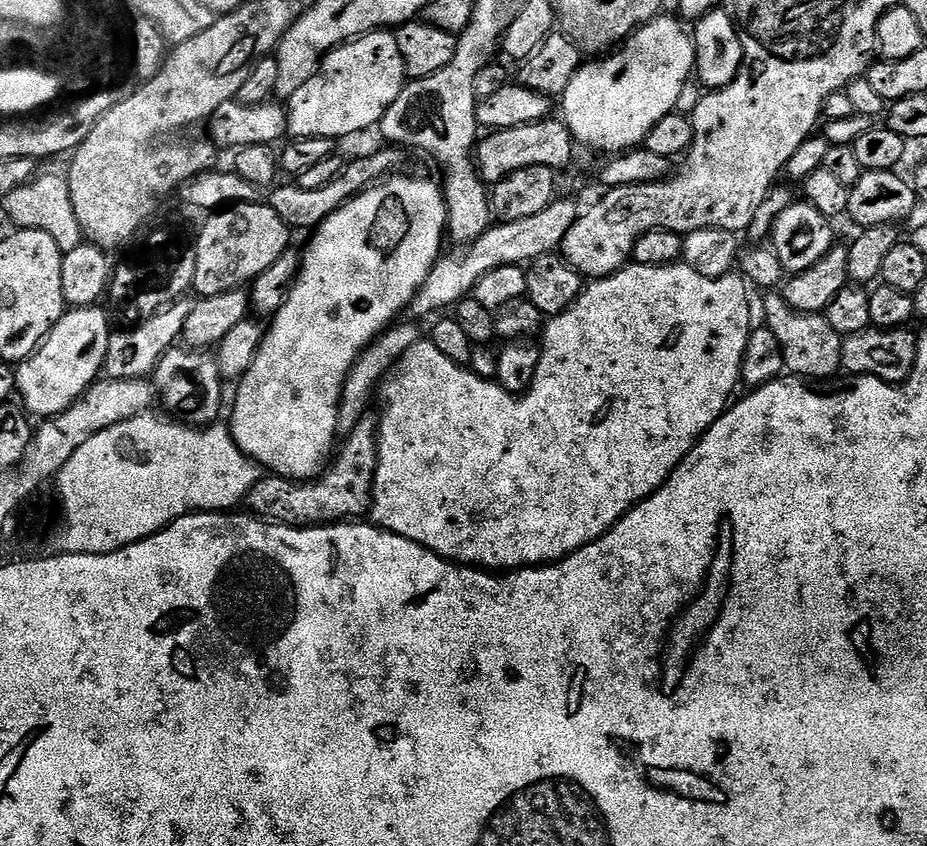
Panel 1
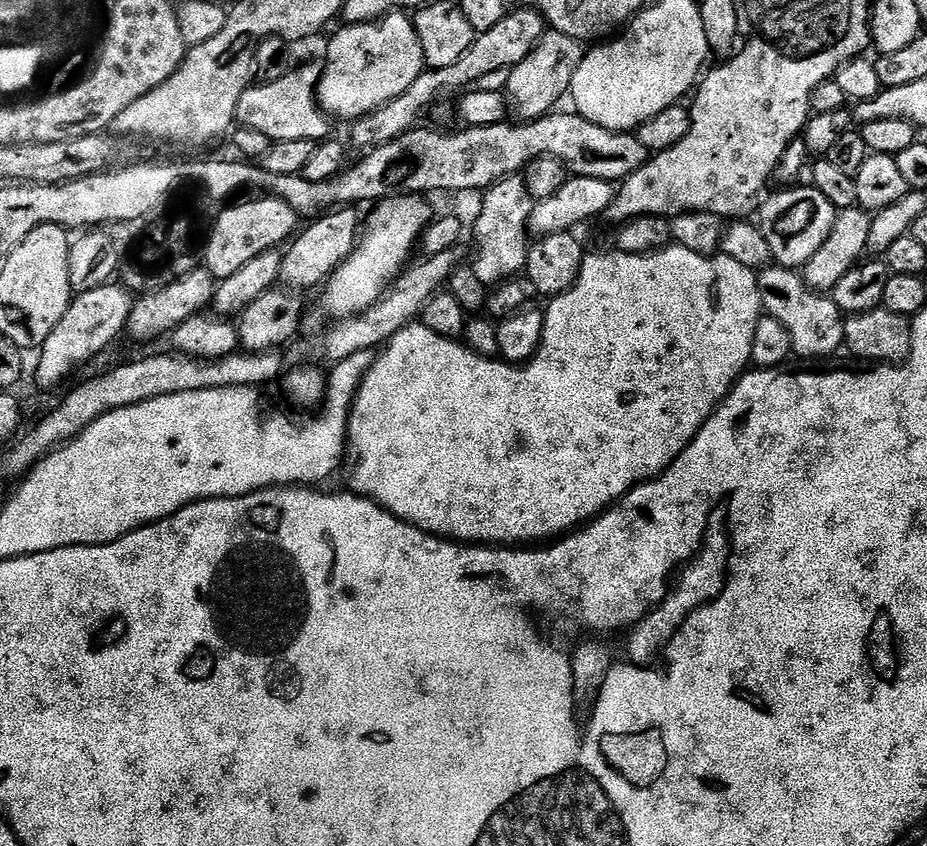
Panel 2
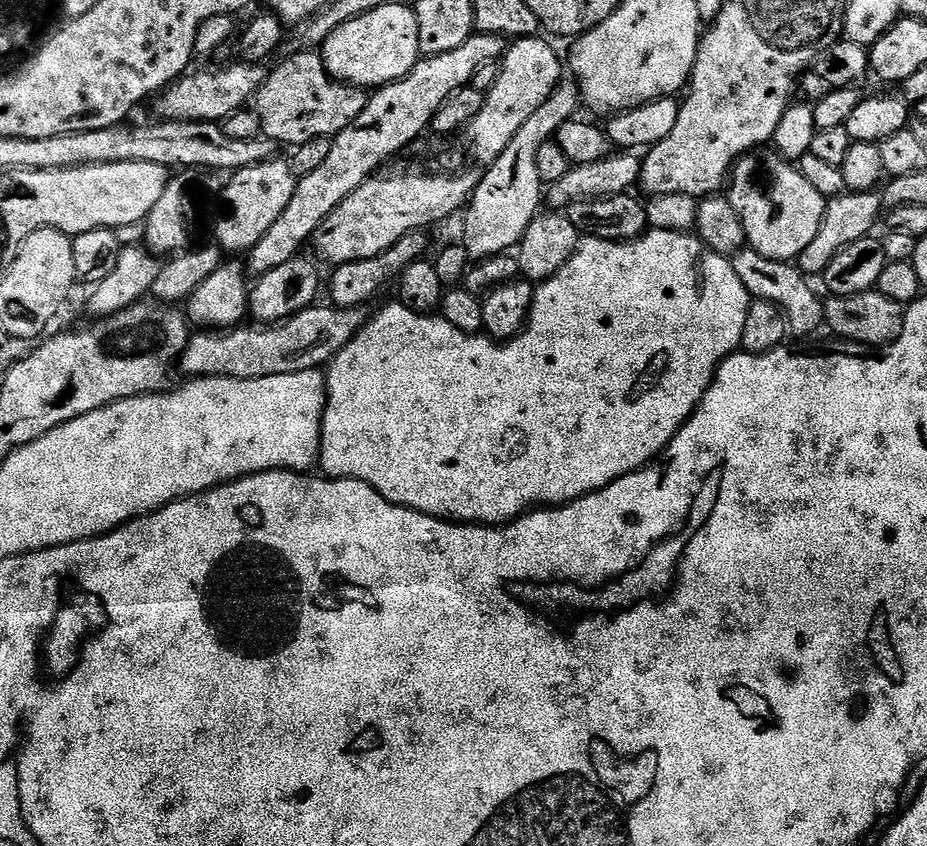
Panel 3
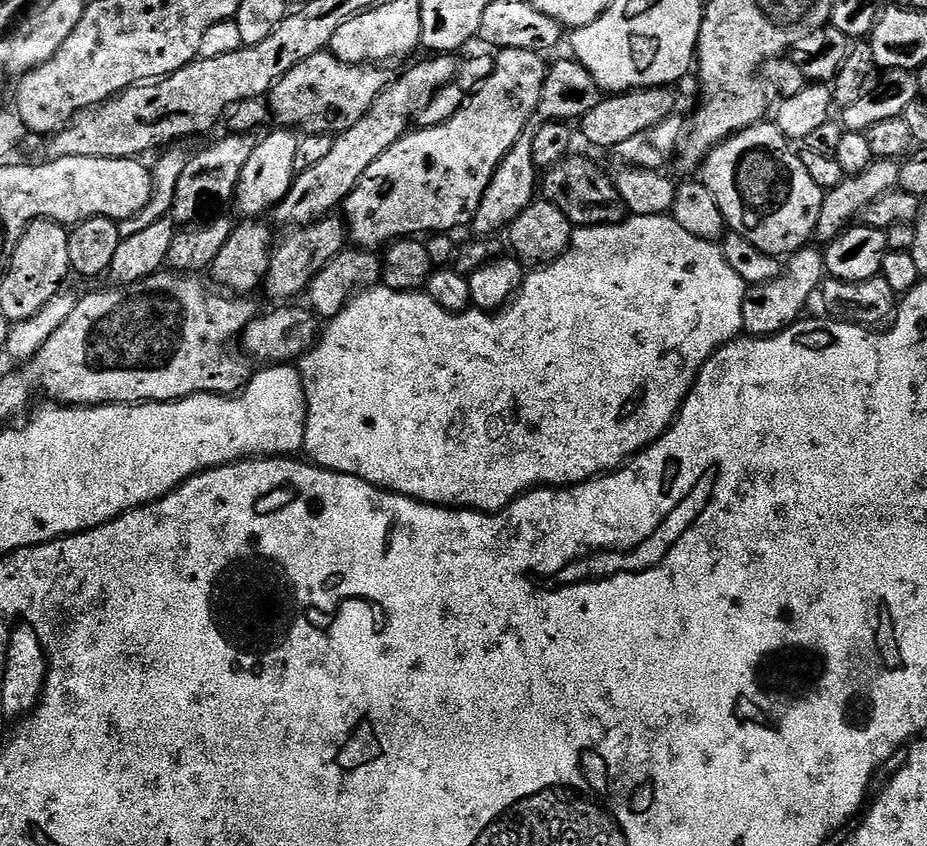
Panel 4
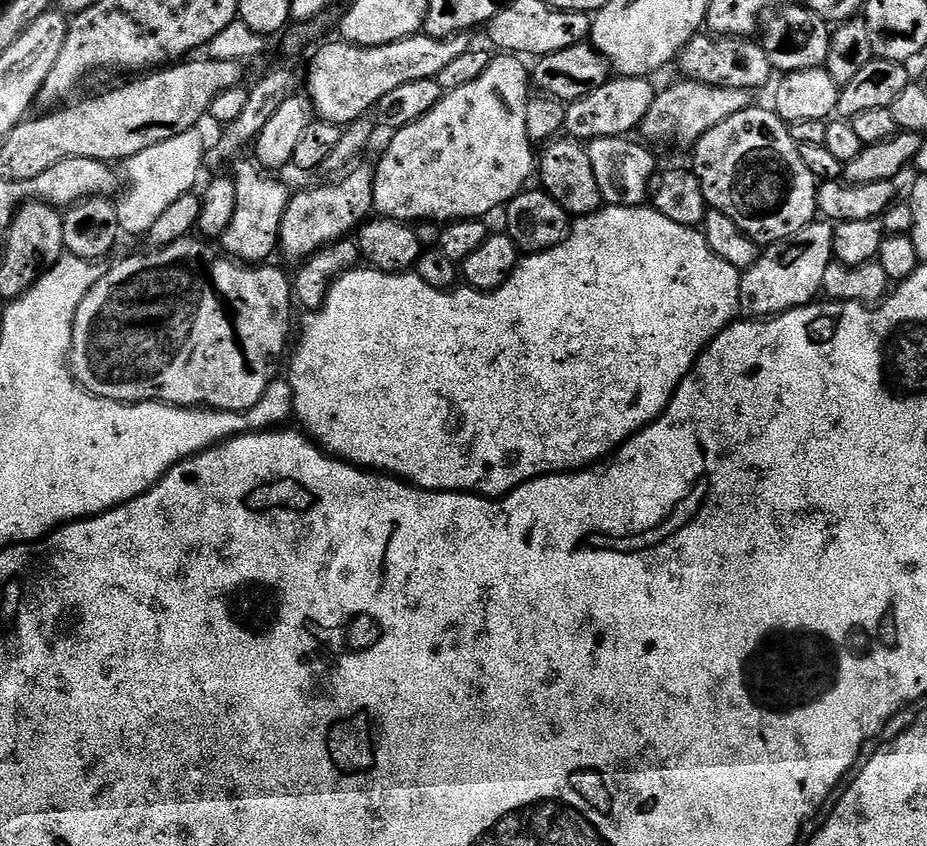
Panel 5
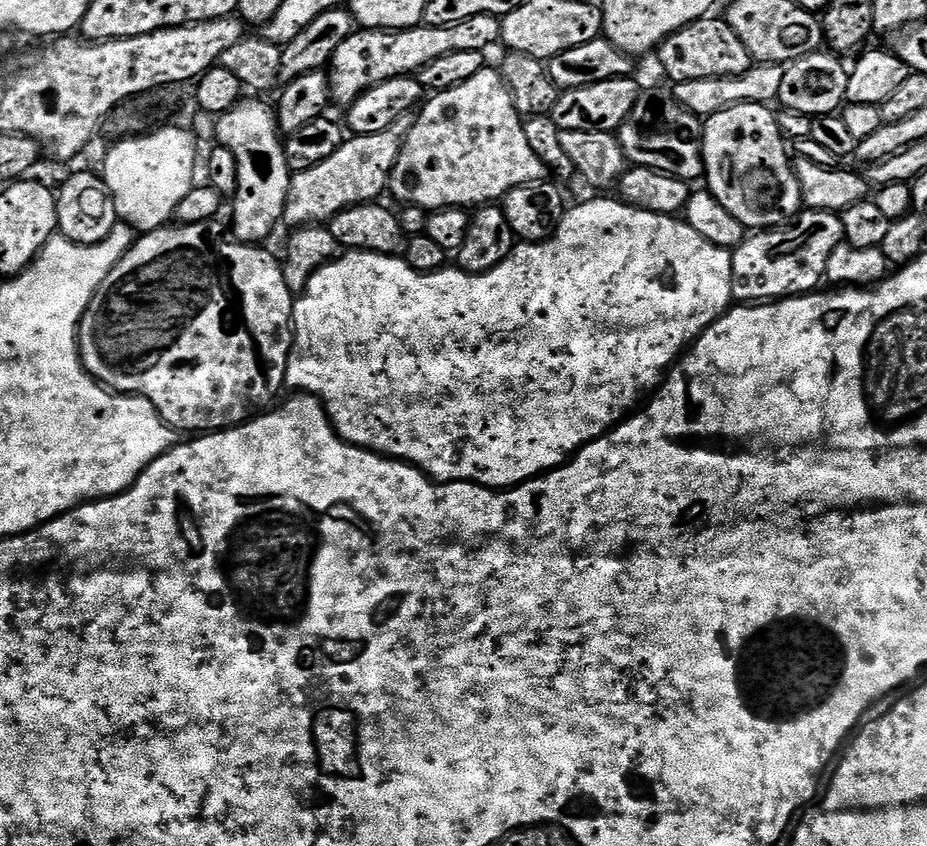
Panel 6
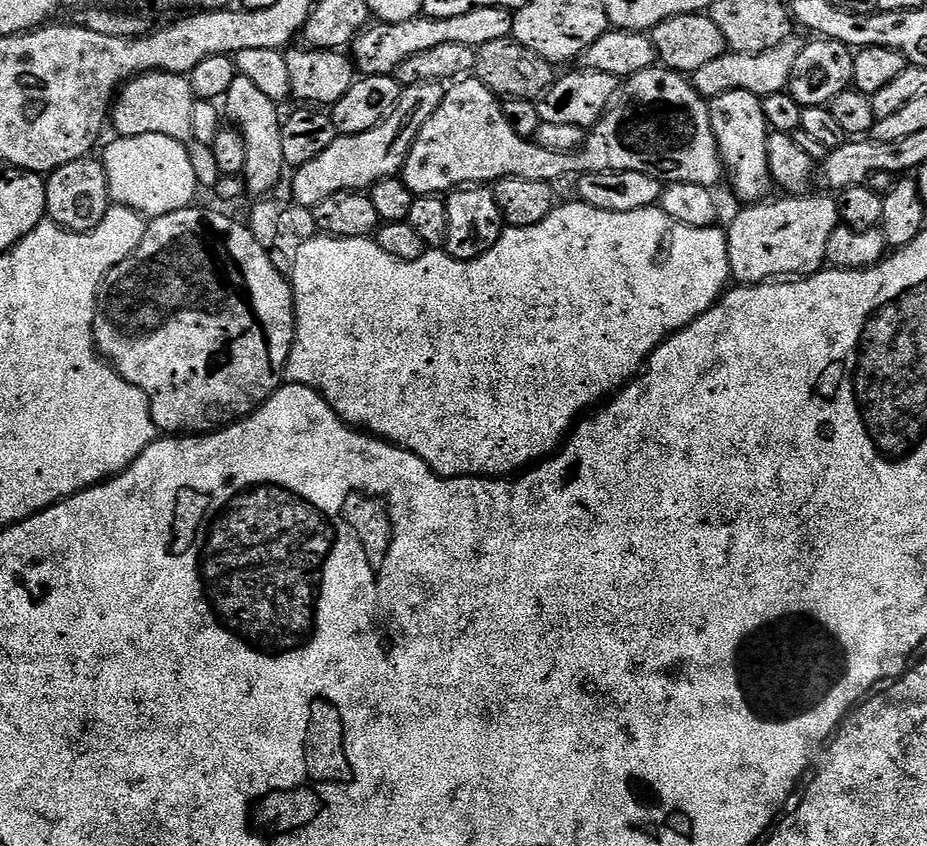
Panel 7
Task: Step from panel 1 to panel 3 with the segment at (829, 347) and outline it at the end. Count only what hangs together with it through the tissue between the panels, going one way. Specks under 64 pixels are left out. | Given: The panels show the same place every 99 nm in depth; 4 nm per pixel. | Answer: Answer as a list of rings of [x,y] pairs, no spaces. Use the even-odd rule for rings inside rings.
[[[747,246],[731,257],[734,274],[742,278],[742,286],[746,286],[749,297],[757,300],[768,300],[776,305],[788,322],[789,333],[795,336],[808,336],[816,332],[824,324],[824,300],[816,297],[809,281],[795,263],[782,260],[771,260]]]

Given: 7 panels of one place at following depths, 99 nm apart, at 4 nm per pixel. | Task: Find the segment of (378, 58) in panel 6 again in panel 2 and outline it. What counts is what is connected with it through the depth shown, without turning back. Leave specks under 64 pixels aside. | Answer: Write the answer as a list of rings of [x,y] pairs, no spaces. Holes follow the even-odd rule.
[[[300,68],[297,72],[285,71],[282,76],[268,83],[253,83],[244,89],[242,98],[238,98],[236,107],[235,123],[241,124],[244,128],[249,128],[249,133],[263,138],[268,142],[281,140],[282,142],[298,142],[299,140],[310,140],[313,142],[323,142],[329,139],[328,124],[329,117],[323,115],[317,107],[316,86],[320,83],[321,69]]]

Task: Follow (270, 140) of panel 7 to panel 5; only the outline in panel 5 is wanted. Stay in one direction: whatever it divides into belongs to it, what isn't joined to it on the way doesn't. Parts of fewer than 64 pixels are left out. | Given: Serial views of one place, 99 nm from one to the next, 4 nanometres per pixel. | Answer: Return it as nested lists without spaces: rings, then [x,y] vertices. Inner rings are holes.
[[[241,159],[235,168],[234,179],[238,190],[238,206],[234,206],[234,218],[230,218],[230,226],[226,226],[224,235],[219,237],[218,244],[223,255],[245,266],[260,266],[271,261],[268,259],[272,255],[274,257],[277,255],[282,214],[286,214],[290,188],[279,184],[272,177],[275,175],[261,168],[255,159]]]

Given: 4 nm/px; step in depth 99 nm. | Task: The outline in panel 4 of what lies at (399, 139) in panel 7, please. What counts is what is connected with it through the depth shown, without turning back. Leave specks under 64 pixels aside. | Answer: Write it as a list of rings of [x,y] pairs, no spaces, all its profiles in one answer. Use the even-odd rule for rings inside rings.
[[[329,214],[323,220],[316,220],[313,224],[297,227],[284,241],[277,243],[272,249],[270,266],[264,279],[263,291],[268,291],[276,302],[288,302],[291,296],[307,293],[310,282],[330,258],[345,251],[346,241],[349,239],[347,227],[339,215]]]

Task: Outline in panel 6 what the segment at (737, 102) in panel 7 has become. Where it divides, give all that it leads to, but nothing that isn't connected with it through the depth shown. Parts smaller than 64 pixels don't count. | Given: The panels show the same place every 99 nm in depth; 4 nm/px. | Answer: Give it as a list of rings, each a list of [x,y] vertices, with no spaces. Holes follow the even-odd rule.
[[[735,104],[702,124],[706,191],[730,210],[745,230],[781,227],[800,215],[804,203],[793,157],[788,157],[789,145],[772,110],[766,104]]]

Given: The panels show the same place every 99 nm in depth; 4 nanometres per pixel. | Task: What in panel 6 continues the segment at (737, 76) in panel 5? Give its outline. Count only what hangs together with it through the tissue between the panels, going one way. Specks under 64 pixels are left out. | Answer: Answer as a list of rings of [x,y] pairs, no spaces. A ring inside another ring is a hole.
[[[714,17],[698,19],[680,28],[660,44],[656,58],[659,58],[665,74],[672,80],[671,83],[698,78],[740,76],[753,67],[752,55],[743,46],[727,19]]]

